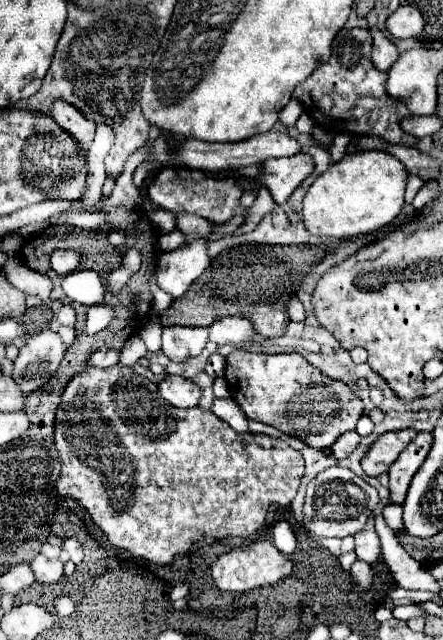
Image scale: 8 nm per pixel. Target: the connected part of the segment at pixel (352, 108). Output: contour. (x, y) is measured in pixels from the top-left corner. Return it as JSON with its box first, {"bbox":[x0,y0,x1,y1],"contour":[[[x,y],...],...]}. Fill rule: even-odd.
{"bbox":[293,27,417,147],"contour":[[[363,27],[341,29],[331,45],[331,57],[325,63],[319,63],[303,83],[293,91],[293,97],[305,107],[305,111],[315,119],[315,123],[329,131],[331,135],[349,133],[349,135],[371,135],[381,137],[385,143],[417,147],[417,139],[401,129],[401,121],[411,113],[405,103],[391,99],[387,95],[387,73],[379,71],[371,61],[371,33]]]}

